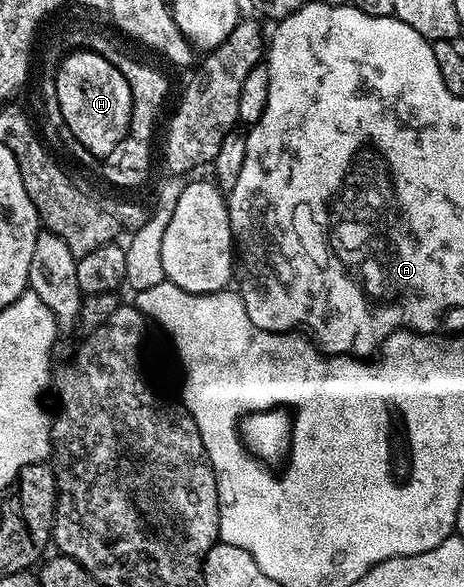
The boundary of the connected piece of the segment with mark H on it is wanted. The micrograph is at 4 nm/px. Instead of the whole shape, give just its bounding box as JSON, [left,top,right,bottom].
[53,48,131,159]

